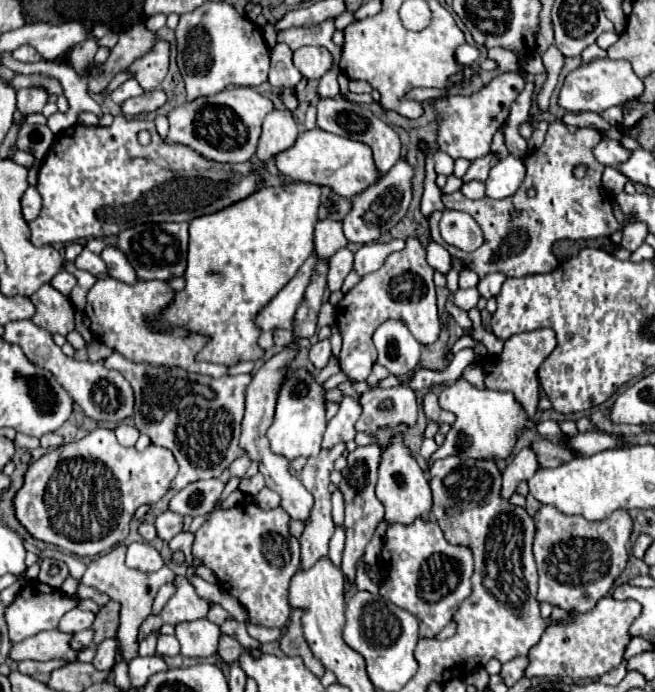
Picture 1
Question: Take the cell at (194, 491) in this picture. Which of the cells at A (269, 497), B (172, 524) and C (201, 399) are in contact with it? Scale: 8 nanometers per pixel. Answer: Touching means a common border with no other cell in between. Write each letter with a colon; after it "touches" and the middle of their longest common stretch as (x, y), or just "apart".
A: apart
B: touches (175, 512)
C: touches (195, 480)

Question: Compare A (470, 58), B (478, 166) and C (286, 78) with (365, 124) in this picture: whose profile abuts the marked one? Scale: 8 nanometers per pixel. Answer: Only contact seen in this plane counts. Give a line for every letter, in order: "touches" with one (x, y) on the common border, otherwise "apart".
A: apart
B: apart
C: apart

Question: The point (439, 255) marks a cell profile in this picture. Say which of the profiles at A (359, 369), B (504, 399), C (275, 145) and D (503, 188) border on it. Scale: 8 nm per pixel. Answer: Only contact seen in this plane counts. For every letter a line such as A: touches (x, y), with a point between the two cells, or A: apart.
A: touches (427, 261)
B: apart
C: apart
D: apart

